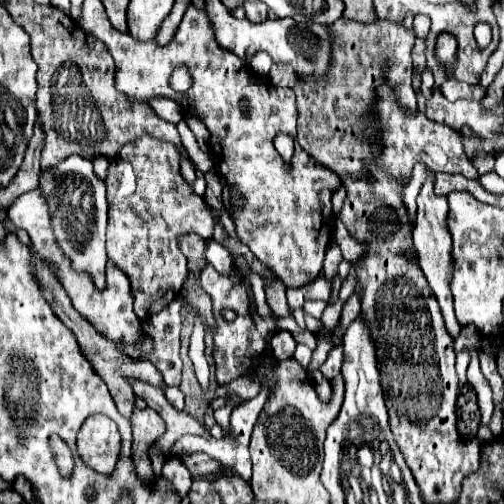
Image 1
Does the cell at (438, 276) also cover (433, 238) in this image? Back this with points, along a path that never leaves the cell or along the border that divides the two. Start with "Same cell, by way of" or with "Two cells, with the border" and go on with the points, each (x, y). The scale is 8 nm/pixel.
Same cell, by way of (432, 256)

